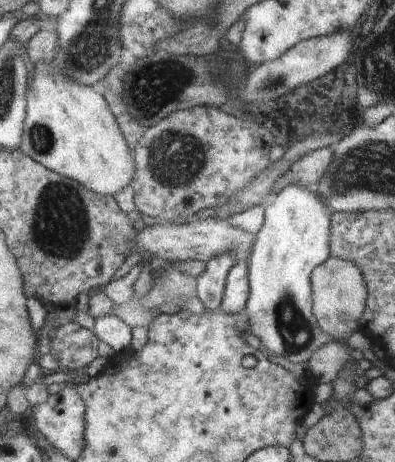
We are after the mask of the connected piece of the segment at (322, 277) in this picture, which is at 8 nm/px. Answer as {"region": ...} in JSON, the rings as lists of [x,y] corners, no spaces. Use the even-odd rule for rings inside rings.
{"region":[[[331,255],[323,264],[316,266],[310,276],[312,288],[312,313],[318,327],[335,341],[343,343],[350,353],[353,351],[346,345],[346,339],[358,330],[358,322],[366,303],[366,284],[358,266],[351,261]]]}

